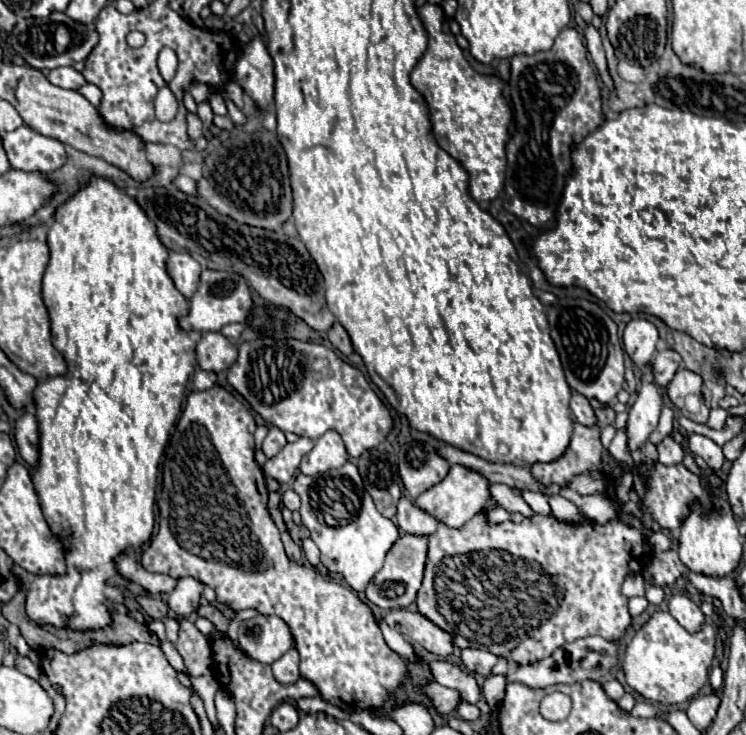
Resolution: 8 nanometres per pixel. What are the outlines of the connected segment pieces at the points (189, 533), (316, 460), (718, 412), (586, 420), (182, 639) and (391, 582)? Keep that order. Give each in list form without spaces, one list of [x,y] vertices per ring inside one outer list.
[[[213,387],[213,389],[207,389],[207,391],[193,391],[189,397],[187,397],[187,405],[183,409],[183,415],[175,427],[175,433],[171,435],[169,439],[169,445],[165,449],[165,459],[163,459],[163,489],[161,489],[161,497],[157,499],[157,507],[159,507],[159,531],[157,535],[151,539],[149,547],[143,549],[141,553],[141,565],[151,571],[151,573],[165,573],[165,575],[171,575],[173,579],[181,579],[181,577],[193,577],[197,581],[201,581],[203,585],[209,585],[211,589],[215,589],[217,593],[217,601],[223,603],[223,605],[229,605],[233,611],[243,611],[243,609],[257,609],[259,613],[263,615],[277,615],[281,617],[289,629],[291,629],[291,635],[295,639],[295,647],[301,655],[301,677],[309,679],[321,693],[321,697],[337,707],[341,707],[345,713],[353,713],[357,707],[363,705],[363,709],[373,709],[373,707],[381,707],[383,705],[383,699],[389,691],[393,691],[405,677],[405,663],[403,659],[391,651],[381,635],[381,629],[371,613],[371,609],[351,591],[351,589],[345,589],[337,583],[331,583],[331,581],[325,581],[315,569],[311,567],[305,567],[305,565],[299,565],[295,561],[291,561],[287,555],[285,555],[285,549],[283,549],[283,543],[281,543],[281,533],[279,529],[275,527],[269,511],[267,511],[267,499],[263,497],[263,489],[265,489],[265,483],[263,483],[263,471],[259,469],[259,465],[255,463],[255,445],[253,445],[253,433],[255,433],[257,425],[255,425],[255,419],[253,415],[223,387]]]
[[[327,431],[315,441],[313,451],[303,457],[299,469],[303,475],[317,475],[329,469],[337,469],[347,461],[349,461],[349,455],[341,437],[335,431]]]
[[[711,409],[711,417],[707,421],[711,429],[725,429],[727,427],[727,415],[725,409]]]
[[[573,393],[573,397],[571,397],[571,411],[573,411],[575,419],[579,423],[583,423],[585,427],[593,427],[599,421],[597,415],[595,415],[595,409],[591,407],[591,403],[579,393]]]
[[[179,619],[179,641],[177,651],[185,659],[185,665],[191,675],[205,675],[211,671],[211,643],[189,619]]]
[[[403,533],[397,539],[397,543],[391,547],[391,551],[387,553],[383,569],[367,585],[367,589],[365,589],[367,601],[381,609],[395,609],[395,607],[411,605],[422,584],[425,557],[427,557],[427,537]]]

